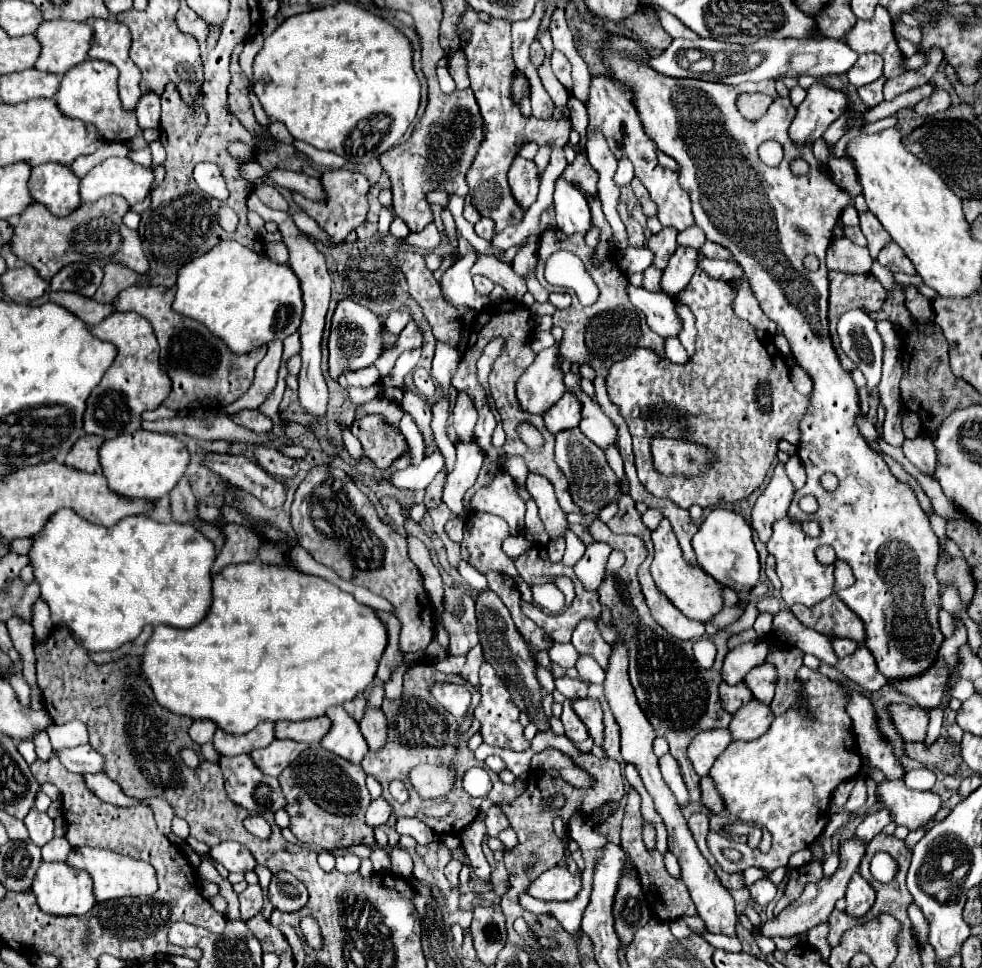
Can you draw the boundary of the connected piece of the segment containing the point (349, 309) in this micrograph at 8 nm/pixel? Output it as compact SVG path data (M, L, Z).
M345 298L337 304L335 318L329 336L329 370L361 370L373 366L373 362L383 354L383 322L377 314L367 312L367 308Z

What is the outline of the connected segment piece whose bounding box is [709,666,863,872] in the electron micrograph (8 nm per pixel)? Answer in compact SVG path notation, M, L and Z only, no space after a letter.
M807 666L799 668L797 682L801 684L799 702L783 716L777 716L763 738L731 742L709 772L723 796L727 812L739 820L765 826L773 836L767 854L755 850L741 852L739 862L731 862L719 854L717 862L725 872L737 872L749 866L773 872L779 866L787 866L795 852L809 848L821 836L829 822L827 800L833 790L841 782L855 778L861 770L863 758L851 730L851 720L843 714L843 694L835 690L835 682Z

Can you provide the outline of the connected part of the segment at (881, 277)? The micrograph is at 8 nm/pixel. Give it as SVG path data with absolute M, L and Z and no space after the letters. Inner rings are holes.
M873 260L873 266L871 266L871 274L883 284L883 288L885 290L889 290L891 286L893 286L893 274L887 270L887 268L883 268L883 266L879 266L879 262L877 260Z

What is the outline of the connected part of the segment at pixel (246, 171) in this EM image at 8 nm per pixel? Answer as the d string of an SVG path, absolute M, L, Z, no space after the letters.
M250 162L242 165L241 175L245 180L252 182L253 180L265 177L267 172L258 162Z

